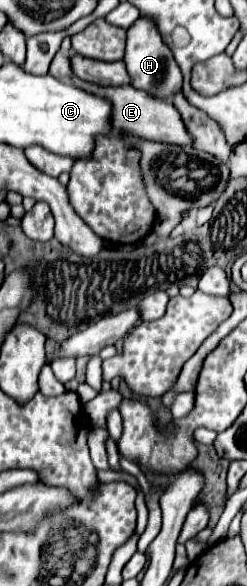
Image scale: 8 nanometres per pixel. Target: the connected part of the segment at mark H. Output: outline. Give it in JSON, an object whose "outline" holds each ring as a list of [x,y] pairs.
{"outline":[[[139,18],[135,20],[135,24],[127,30],[127,48],[125,48],[125,56],[123,62],[127,64],[127,72],[131,78],[131,86],[137,90],[143,90],[155,98],[163,98],[163,100],[171,100],[175,94],[181,92],[181,70],[169,50],[169,46],[165,42],[161,42],[159,32],[155,30],[155,26],[151,26],[151,22],[147,22],[147,18]]]}

